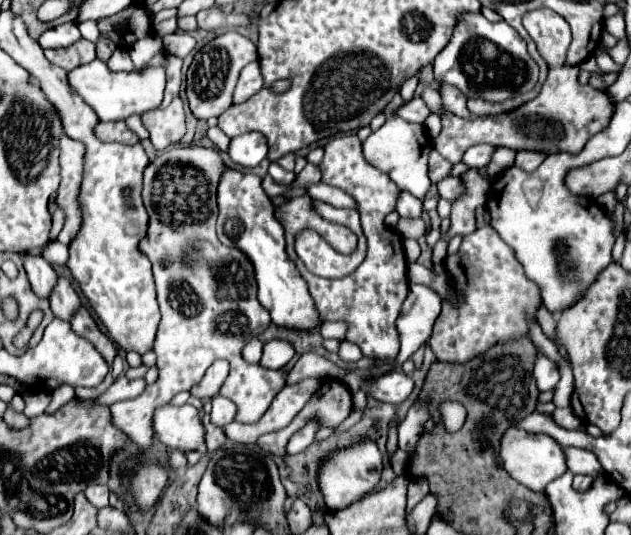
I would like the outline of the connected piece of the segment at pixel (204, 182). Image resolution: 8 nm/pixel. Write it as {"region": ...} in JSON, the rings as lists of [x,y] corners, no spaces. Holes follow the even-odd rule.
{"region":[[[174,147],[156,157],[144,171],[144,207],[148,211],[148,235],[140,243],[142,253],[150,259],[158,305],[162,311],[162,321],[154,341],[154,353],[158,357],[158,381],[148,385],[144,393],[136,399],[118,401],[110,407],[112,423],[124,431],[140,449],[148,451],[154,439],[154,409],[166,405],[176,393],[190,391],[198,385],[216,359],[226,359],[230,363],[230,375],[225,380],[219,394],[236,403],[240,423],[260,421],[272,399],[286,385],[288,373],[268,371],[260,365],[246,363],[242,359],[242,347],[248,341],[248,325],[261,325],[259,333],[271,323],[268,311],[256,299],[256,281],[250,261],[230,247],[224,247],[216,237],[216,187],[222,173],[222,159],[218,151],[206,147]],[[238,263],[246,273],[242,285],[228,285],[220,289],[220,269]],[[226,293],[238,295],[234,299]]]}

